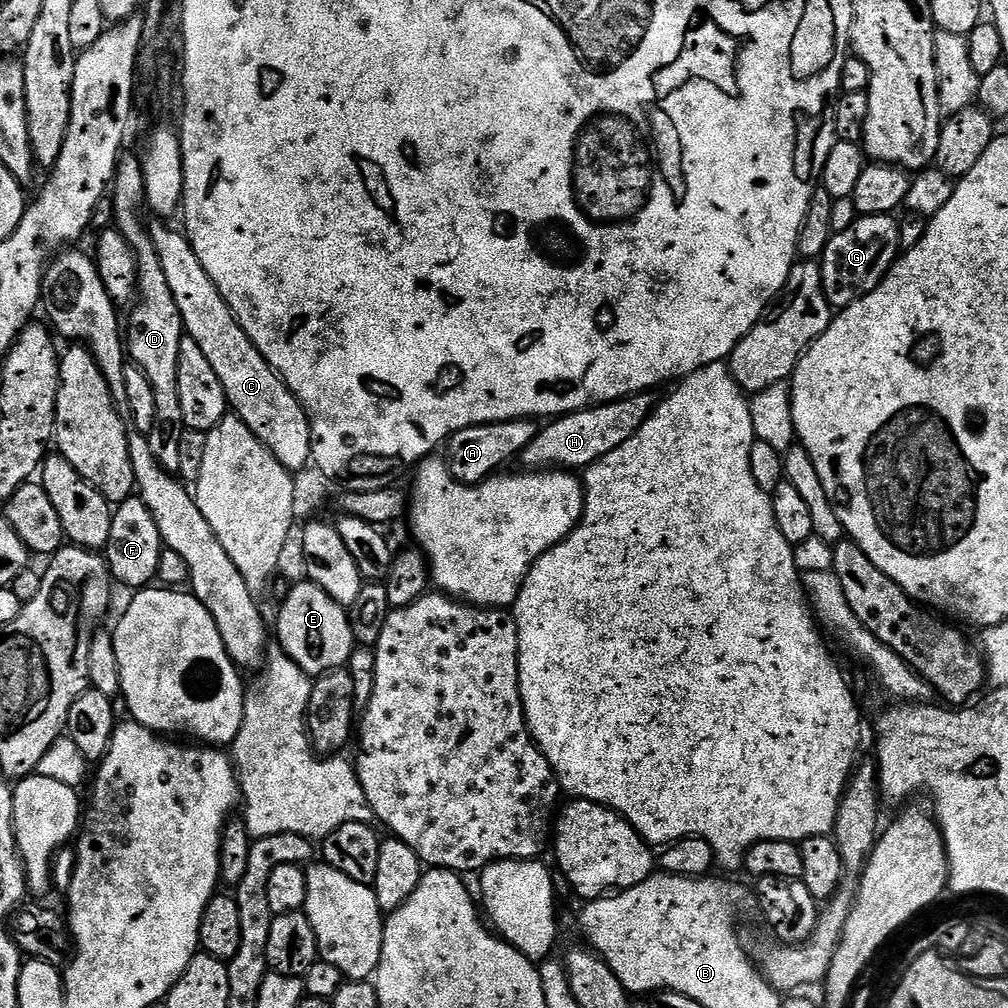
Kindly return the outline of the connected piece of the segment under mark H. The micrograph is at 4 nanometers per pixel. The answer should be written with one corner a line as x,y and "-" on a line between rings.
647,392
637,396
627,396
624,400
615,400
609,404
598,404
595,408
583,408
577,412
568,412
557,416
541,427
540,433
521,452
518,460
528,470
583,470
589,468
598,458
618,450
626,438
630,438
646,422
653,410
654,400

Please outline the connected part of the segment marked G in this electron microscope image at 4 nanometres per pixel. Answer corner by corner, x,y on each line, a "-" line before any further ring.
891,215
887,216
860,216
850,226
850,230
842,230
828,237
828,245
824,248
823,256
819,257
820,285
824,297
833,309
839,310
850,306
867,292
873,292
884,279
884,275
891,270
901,255
899,246
899,223

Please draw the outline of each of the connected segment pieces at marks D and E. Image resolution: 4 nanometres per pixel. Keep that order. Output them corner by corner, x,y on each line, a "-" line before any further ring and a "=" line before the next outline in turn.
124,154
116,161
116,174
110,185
110,200
111,196
112,208
116,211
114,227
117,232
122,233
125,242
131,248
136,266
138,303
131,309
133,310
132,325
126,328
126,352
131,363
144,373
144,377
154,390
156,417
154,426
146,433
150,454
164,471
176,474
178,473
178,442
186,431
182,422
182,406
178,402
178,350
180,340
185,336
185,330
149,233
144,224
140,225
140,208
142,212
144,204
144,179
142,166
135,155
132,157
=
303,583
294,585
281,602
280,613
276,616
276,636
280,639
277,640
279,647
306,675
319,678
343,669
358,645
350,630
345,605
334,602
334,598
317,584

